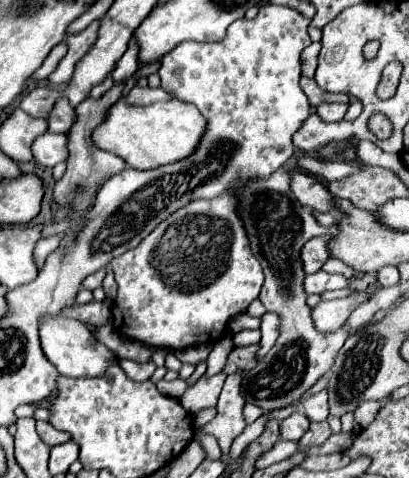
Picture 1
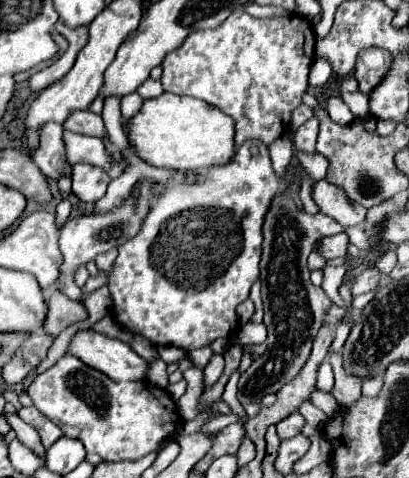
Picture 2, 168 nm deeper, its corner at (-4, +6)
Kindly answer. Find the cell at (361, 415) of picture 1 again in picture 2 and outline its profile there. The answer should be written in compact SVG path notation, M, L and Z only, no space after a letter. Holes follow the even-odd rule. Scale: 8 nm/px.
M369 377L363 381L363 395L368 397L375 397L381 390L381 379L377 377Z

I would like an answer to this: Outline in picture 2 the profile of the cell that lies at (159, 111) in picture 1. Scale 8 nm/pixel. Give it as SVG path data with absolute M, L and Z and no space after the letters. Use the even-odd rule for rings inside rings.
M163 93L157 99L147 99L141 111L129 121L127 129L137 155L155 167L207 171L211 167L227 165L235 155L233 119L221 109L193 97Z

